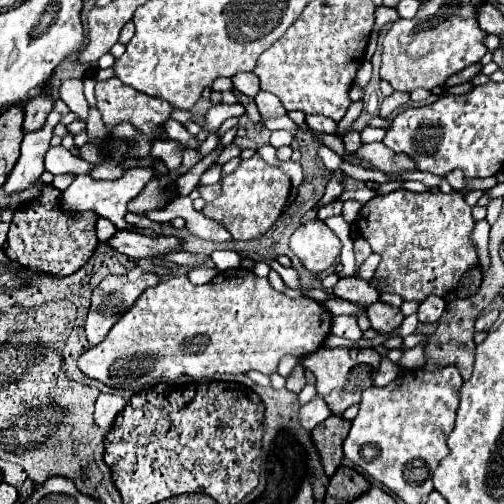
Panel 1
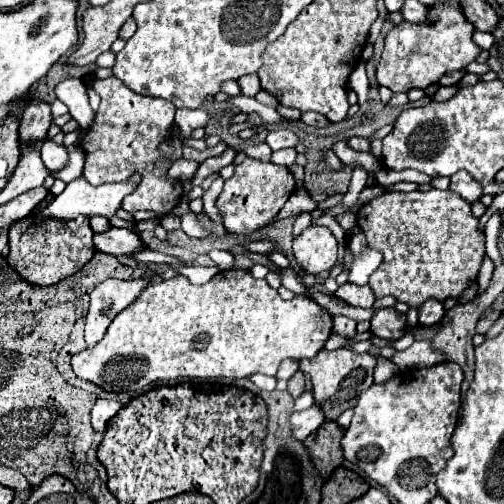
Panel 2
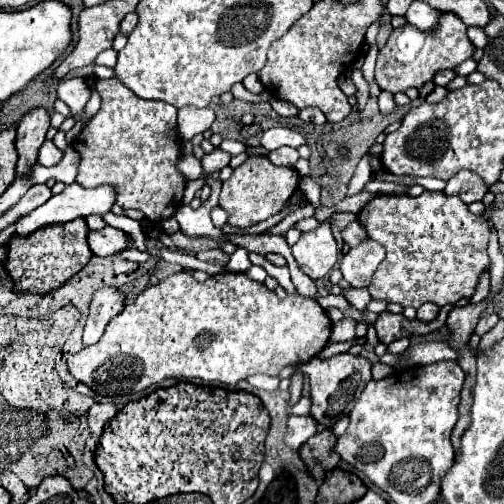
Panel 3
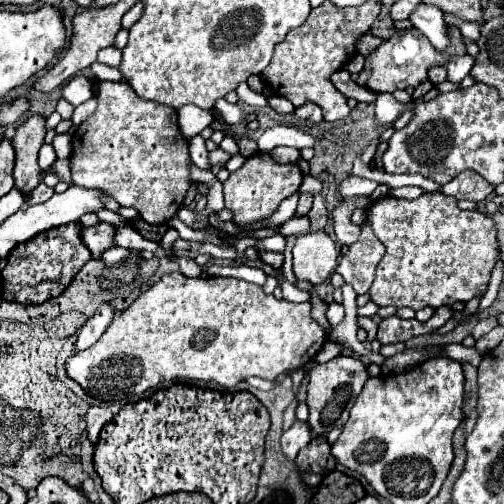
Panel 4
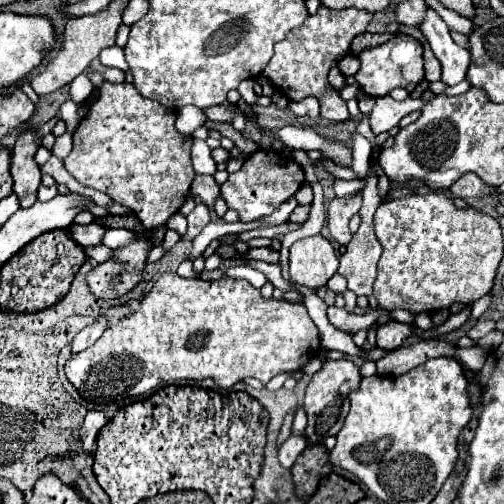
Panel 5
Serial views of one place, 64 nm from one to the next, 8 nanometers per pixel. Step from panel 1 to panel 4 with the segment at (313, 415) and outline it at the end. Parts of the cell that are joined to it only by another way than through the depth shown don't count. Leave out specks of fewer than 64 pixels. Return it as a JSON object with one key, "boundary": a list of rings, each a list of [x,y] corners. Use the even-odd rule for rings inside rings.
{"boundary":[[[294,420],[290,430],[286,430],[282,434],[282,452],[286,454],[286,458],[294,460],[298,450],[310,442],[310,436],[312,436],[312,432],[308,428],[308,422]]]}

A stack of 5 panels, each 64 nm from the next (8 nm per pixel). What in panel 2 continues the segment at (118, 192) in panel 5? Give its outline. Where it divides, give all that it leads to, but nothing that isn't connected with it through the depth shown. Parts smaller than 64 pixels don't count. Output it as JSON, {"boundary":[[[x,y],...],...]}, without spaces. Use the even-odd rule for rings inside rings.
{"boundary":[[[116,76],[106,80],[96,80],[92,84],[94,92],[100,96],[100,108],[96,118],[86,132],[80,148],[86,152],[86,164],[82,176],[98,186],[104,182],[122,182],[132,172],[142,176],[140,186],[132,196],[126,196],[122,208],[128,212],[154,210],[160,214],[170,212],[182,198],[182,184],[178,180],[168,180],[166,172],[170,162],[158,152],[158,144],[170,138],[170,128],[174,124],[174,104],[164,98],[148,98],[132,92]]]}

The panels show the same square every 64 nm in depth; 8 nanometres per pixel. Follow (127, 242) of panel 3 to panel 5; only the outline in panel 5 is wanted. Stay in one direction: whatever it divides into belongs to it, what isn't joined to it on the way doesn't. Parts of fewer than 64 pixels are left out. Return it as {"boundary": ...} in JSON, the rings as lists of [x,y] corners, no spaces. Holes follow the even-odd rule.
{"boundary":[[[94,222],[94,224],[88,224],[88,226],[80,226],[80,224],[72,224],[70,226],[70,232],[72,232],[72,238],[84,246],[84,248],[94,248],[94,246],[100,246],[102,244],[102,238],[106,234],[106,226]]]}

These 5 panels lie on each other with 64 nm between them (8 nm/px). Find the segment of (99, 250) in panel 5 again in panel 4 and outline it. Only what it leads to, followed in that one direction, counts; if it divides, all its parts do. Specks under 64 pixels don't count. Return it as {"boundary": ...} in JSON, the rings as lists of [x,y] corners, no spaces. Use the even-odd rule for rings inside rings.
{"boundary":[[[115,246],[106,250],[102,255],[101,260],[103,260],[107,265],[114,264],[126,260],[132,255],[132,252],[133,251],[130,249]]]}

